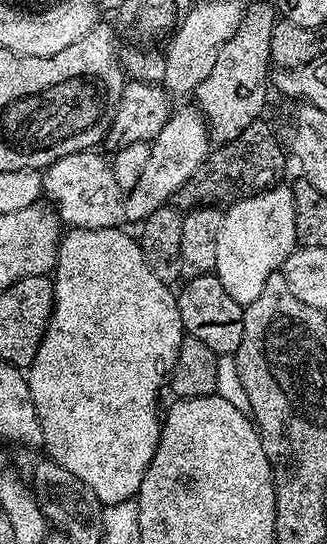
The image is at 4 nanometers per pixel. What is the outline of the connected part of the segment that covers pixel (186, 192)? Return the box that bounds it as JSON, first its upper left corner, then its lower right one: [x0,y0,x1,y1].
[176,122,286,210]

